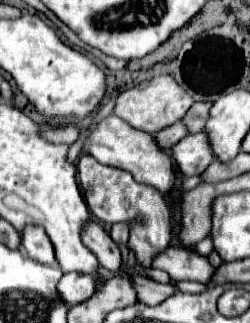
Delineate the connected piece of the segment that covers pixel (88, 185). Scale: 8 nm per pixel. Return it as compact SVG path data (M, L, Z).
M81 154L79 164L77 164L77 178L83 190L85 204L91 216L95 216L97 220L107 225L113 225L116 222L131 222L135 218L143 220L143 224L133 224L127 248L135 252L135 260L139 268L151 270L153 258L165 252L173 242L171 214L169 214L163 194L159 194L157 190L151 190L151 186L143 186L135 182L131 174L127 174L125 170L99 164L91 154Z

